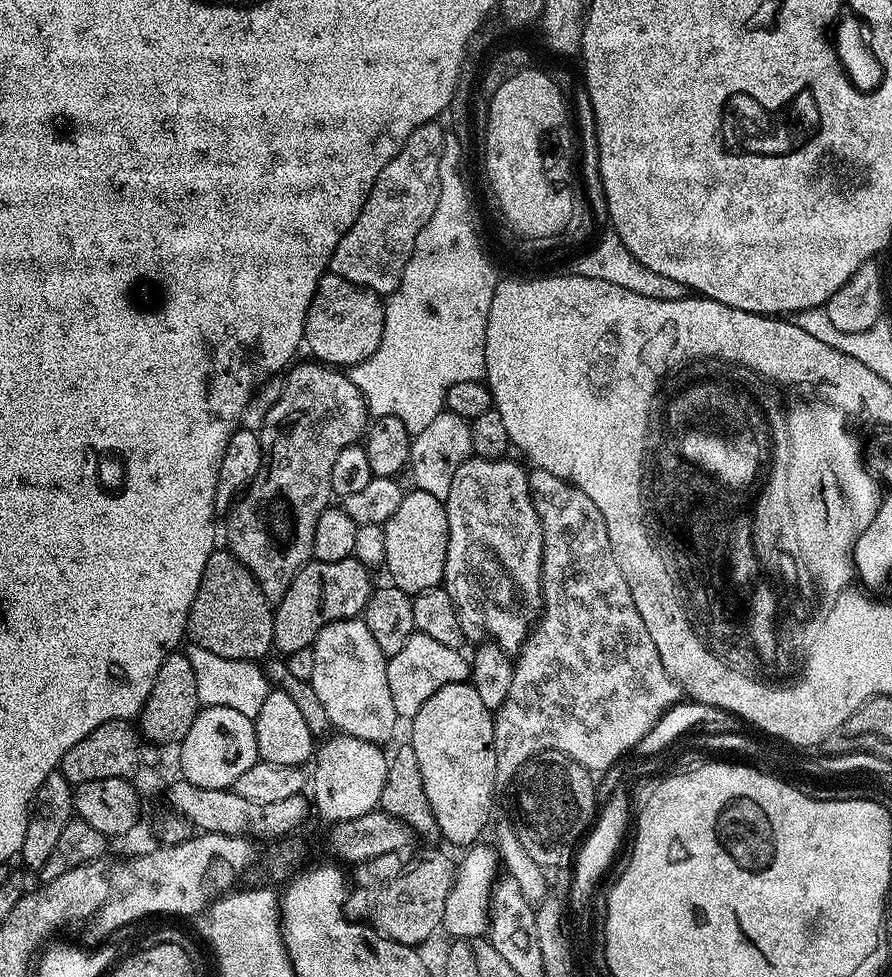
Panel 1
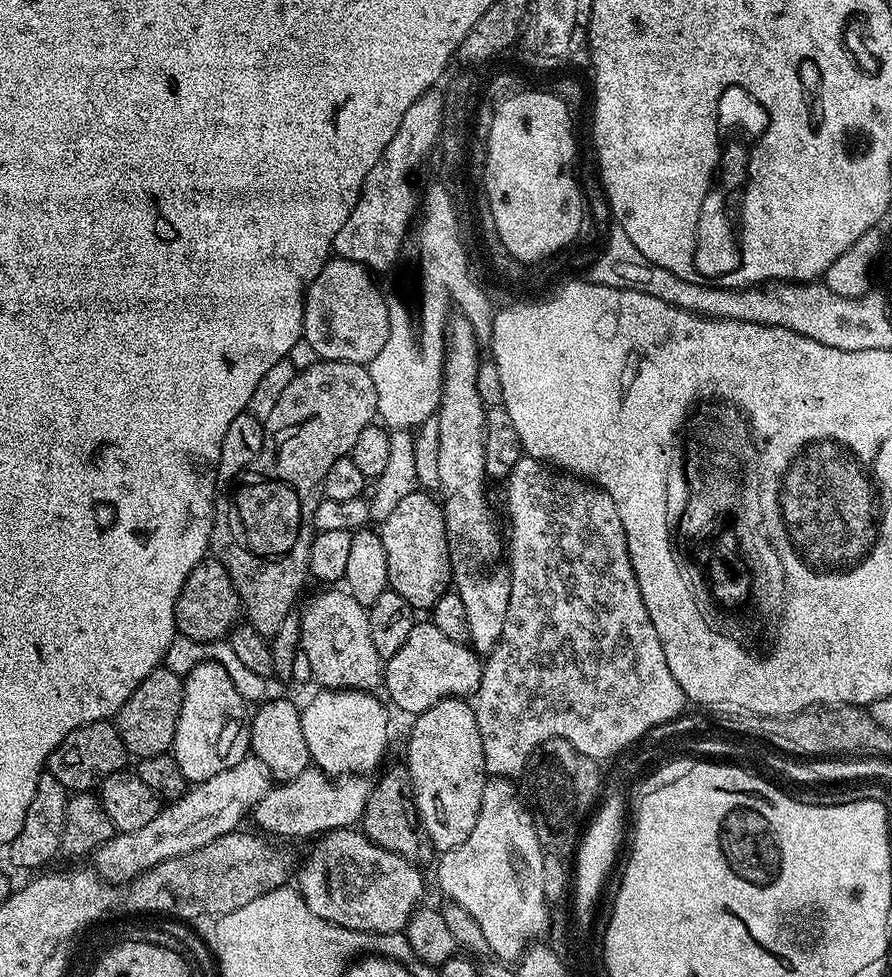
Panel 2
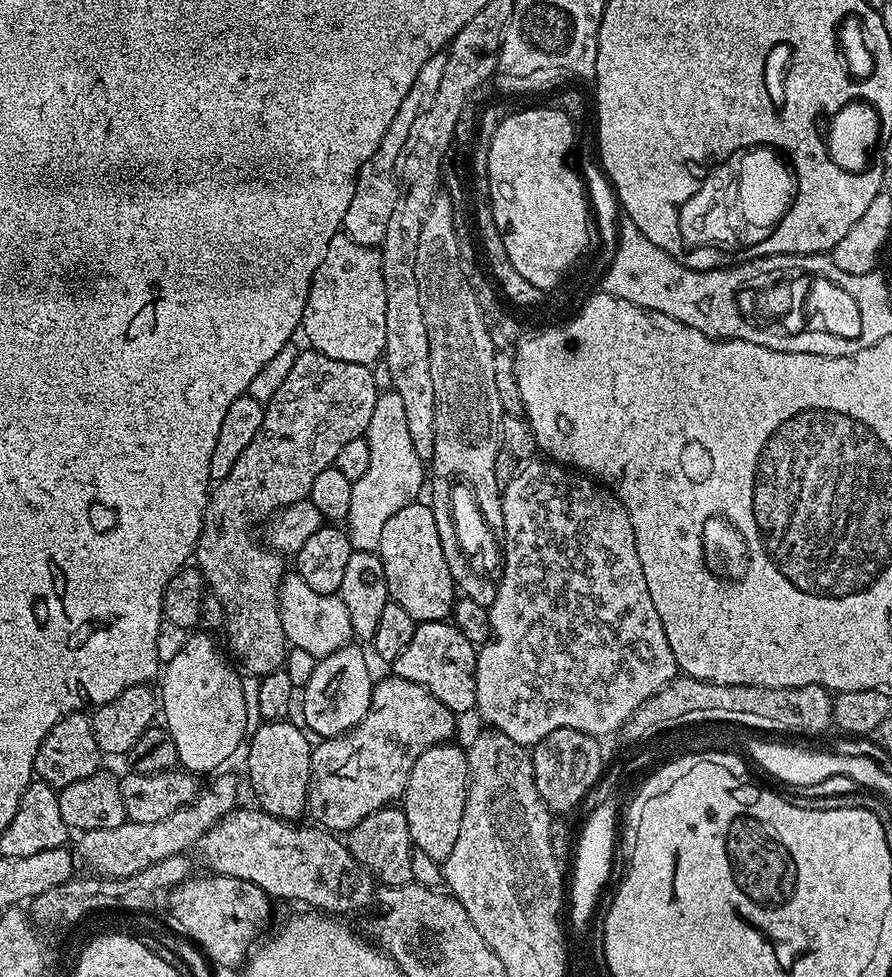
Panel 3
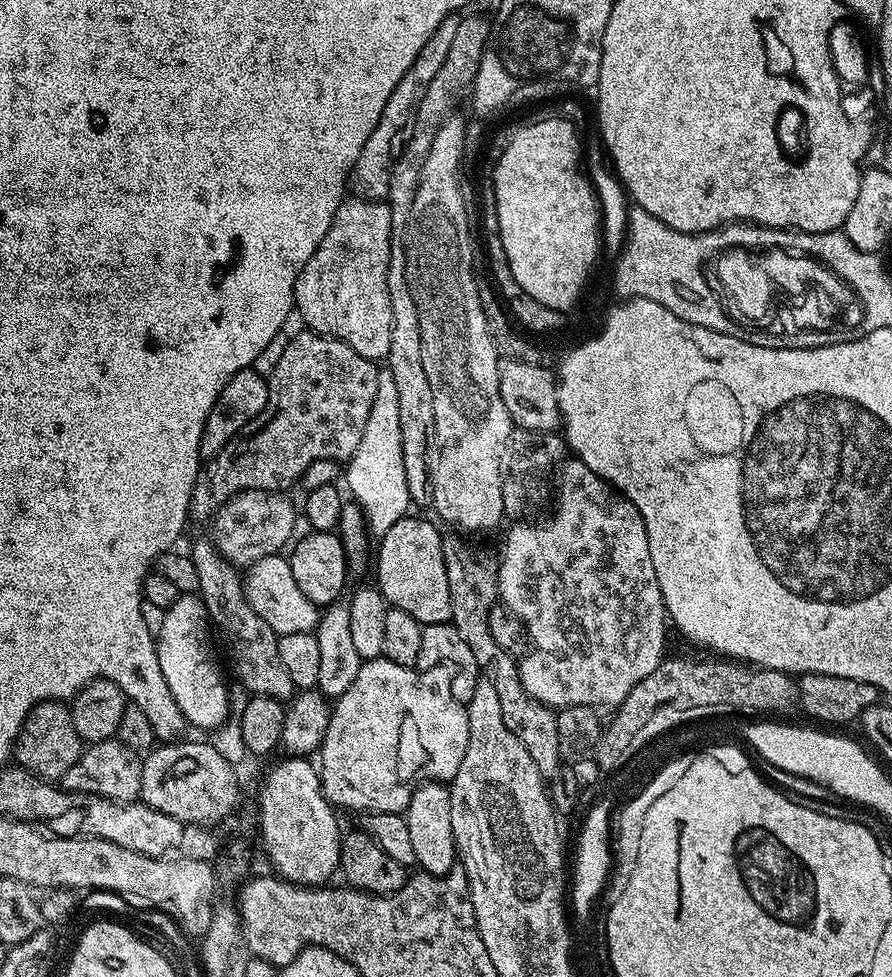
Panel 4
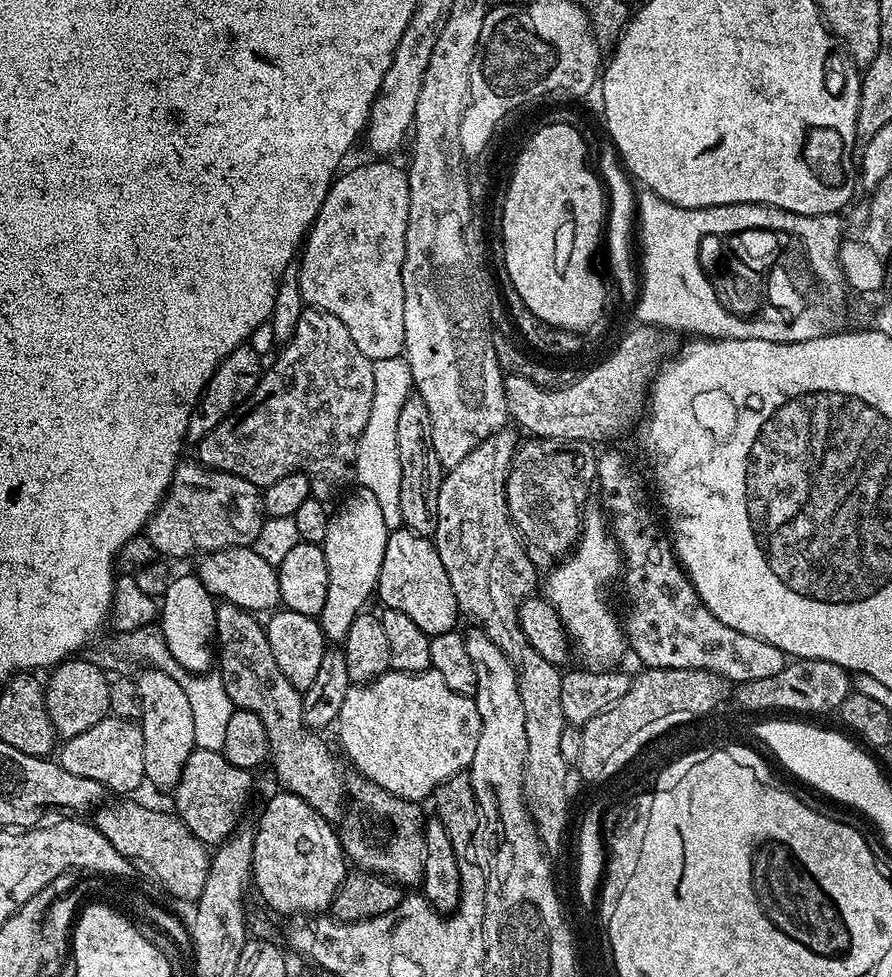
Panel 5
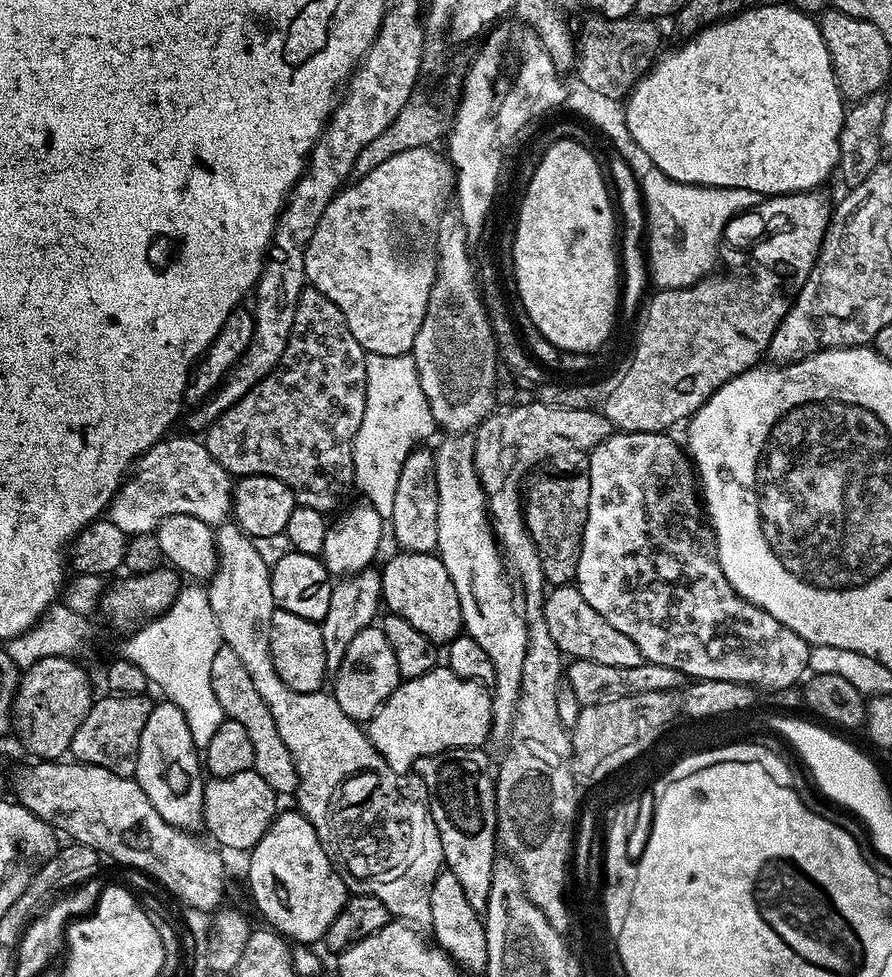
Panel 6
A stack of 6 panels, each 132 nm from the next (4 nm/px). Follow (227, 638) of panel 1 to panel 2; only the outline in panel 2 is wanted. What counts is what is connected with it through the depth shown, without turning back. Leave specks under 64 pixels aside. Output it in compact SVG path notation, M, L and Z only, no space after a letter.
M209 554L190 570L176 603L176 631L194 642L213 643L223 640L241 623L240 596L222 562Z

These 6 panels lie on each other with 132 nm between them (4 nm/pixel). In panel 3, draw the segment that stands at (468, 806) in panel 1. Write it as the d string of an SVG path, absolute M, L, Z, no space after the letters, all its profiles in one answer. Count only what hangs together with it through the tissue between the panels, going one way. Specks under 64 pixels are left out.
M456 742L436 744L425 750L418 762L414 762L414 770L410 770L402 797L412 847L441 862L450 858L450 850L454 850L454 842L458 842L458 829L462 827L462 810L466 810L467 793L467 751L459 748Z

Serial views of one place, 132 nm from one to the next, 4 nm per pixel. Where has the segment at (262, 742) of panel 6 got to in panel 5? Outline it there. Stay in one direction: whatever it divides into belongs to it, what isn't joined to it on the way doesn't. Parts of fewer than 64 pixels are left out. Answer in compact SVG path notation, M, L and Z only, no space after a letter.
M227 602L216 606L218 675L236 708L250 710L266 726L270 765L285 793L297 796L317 817L335 821L344 808L344 780L332 752L319 740L317 733L304 726L304 697L278 670L270 650L268 634L253 613Z

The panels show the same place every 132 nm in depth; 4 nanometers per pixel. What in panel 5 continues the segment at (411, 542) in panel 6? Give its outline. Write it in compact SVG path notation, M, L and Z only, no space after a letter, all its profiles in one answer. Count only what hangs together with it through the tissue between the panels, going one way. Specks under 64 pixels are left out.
M419 394L409 396L402 414L398 414L398 458L402 462L402 494L398 506L402 510L402 525L419 536L431 537L438 526L438 490L442 465L434 454L430 410Z

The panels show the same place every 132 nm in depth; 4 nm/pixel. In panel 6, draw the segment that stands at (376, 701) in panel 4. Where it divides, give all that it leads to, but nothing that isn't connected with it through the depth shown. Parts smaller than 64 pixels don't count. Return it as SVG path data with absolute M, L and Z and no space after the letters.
M437 666L418 678L399 684L394 694L390 694L390 698L386 698L383 706L367 721L366 731L374 750L382 754L384 761L394 771L404 774L423 756L433 756L451 748L479 748L487 745L492 735L492 693L476 680L458 678L458 674L446 666Z

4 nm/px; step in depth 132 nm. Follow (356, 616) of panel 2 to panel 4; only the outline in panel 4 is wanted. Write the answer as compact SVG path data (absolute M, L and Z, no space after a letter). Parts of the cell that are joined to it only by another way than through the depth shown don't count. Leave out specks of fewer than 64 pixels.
M277 554L262 558L257 564L251 565L247 572L243 577L246 598L250 606L254 606L258 618L262 618L262 622L266 622L266 626L270 626L270 630L274 630L277 637L316 631L321 609L314 602L310 602L310 598L302 594L298 582L294 582L287 555Z

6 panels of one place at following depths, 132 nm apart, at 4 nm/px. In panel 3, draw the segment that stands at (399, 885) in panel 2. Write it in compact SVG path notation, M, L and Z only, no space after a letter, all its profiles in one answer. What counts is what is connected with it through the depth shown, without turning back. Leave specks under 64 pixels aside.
M244 806L237 807L236 811L223 816L223 818L220 821L218 821L217 824L215 824L214 826L210 826L210 830L206 830L206 832L204 834L202 834L202 838L199 840L199 842L196 843L194 848L195 848L195 851L200 851L200 856L202 859L204 859L205 866L208 867L205 869L211 870L213 873L215 873L215 875L218 875L218 876L229 876L230 878L242 878L246 882L254 882L256 885L258 885L264 891L265 894L267 894L270 898L275 898L277 901L279 901L278 899L280 899L280 900L297 900L298 903L304 904L304 905L300 905L300 906L307 906L309 909L312 909L312 910L323 910L325 913L328 913L328 914L340 914L340 913L336 913L336 912L352 912L355 910L355 908L366 907L367 904L371 902L371 900L373 903L374 881L372 879L372 876L368 873L367 870L365 870L365 868L360 867L360 864L350 854L350 850L348 849L347 843L345 843L345 841L343 839L341 839L341 837L339 835L333 834L331 831L325 830L319 826L311 826L312 828L296 828L296 827L300 827L300 826L297 826L295 823L289 822L287 820L280 820L277 816L271 816L268 812L261 810L259 807L256 807L256 806L251 806L251 807L252 808L244 808Z

